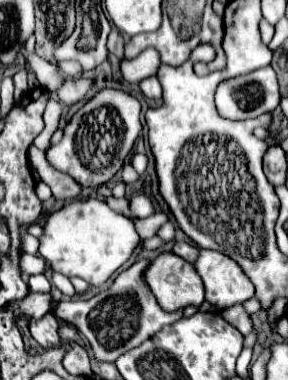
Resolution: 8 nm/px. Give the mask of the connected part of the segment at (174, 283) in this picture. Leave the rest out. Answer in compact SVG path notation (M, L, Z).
M162 252L154 258L144 278L166 312L200 306L204 302L202 278L190 262L172 252Z

